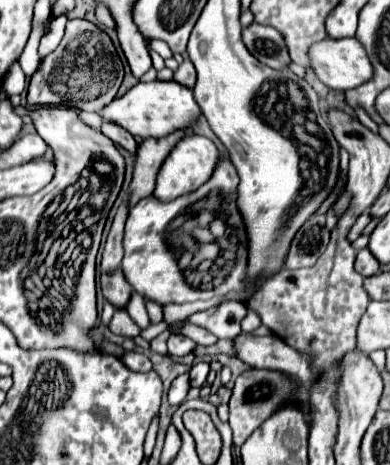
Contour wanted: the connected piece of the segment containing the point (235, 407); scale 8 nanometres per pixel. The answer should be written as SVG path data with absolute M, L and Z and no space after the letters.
M251 368L247 372L243 372L237 380L235 380L235 388L233 388L233 396L229 400L229 426L233 430L233 444L241 446L255 428L259 428L265 418L269 418L277 406L289 398L297 398L301 400L305 406L305 416L309 414L307 410L307 398L309 398L309 388L303 386L301 382L295 382L293 378L277 372L277 370L257 370Z

